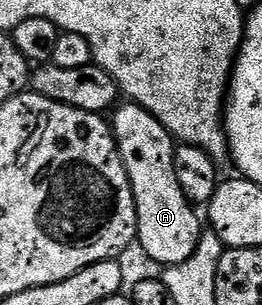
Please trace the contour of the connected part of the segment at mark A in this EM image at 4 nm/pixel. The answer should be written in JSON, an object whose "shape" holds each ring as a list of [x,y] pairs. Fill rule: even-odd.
{"shape":[[[124,101],[111,112],[110,126],[112,136],[116,139],[116,147],[124,162],[124,168],[128,174],[128,180],[134,193],[136,202],[136,234],[138,247],[145,251],[154,262],[160,263],[161,268],[173,267],[182,261],[186,261],[194,253],[202,234],[200,219],[196,216],[197,208],[182,193],[182,185],[178,185],[178,173],[174,173],[174,153],[176,147],[171,135],[168,134],[160,122],[158,122],[145,107],[139,107],[137,103]]]}

